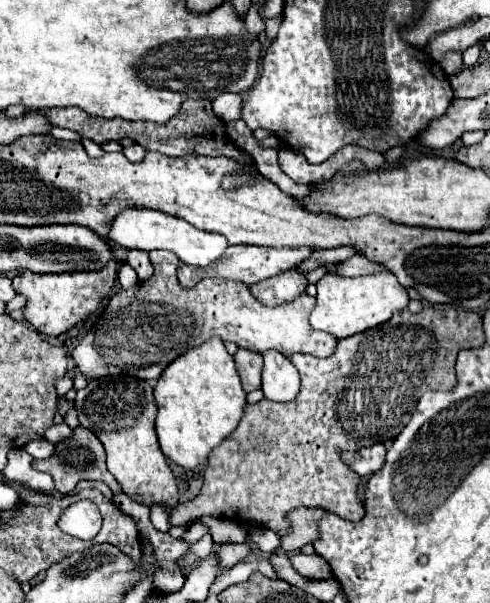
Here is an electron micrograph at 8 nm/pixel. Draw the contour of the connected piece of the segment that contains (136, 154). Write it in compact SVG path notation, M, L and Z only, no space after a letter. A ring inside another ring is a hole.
M134 143L132 147L126 147L126 149L124 149L124 155L126 155L126 159L128 159L128 161L138 163L138 161L142 161L142 157L146 155L146 149L144 149L142 145Z

